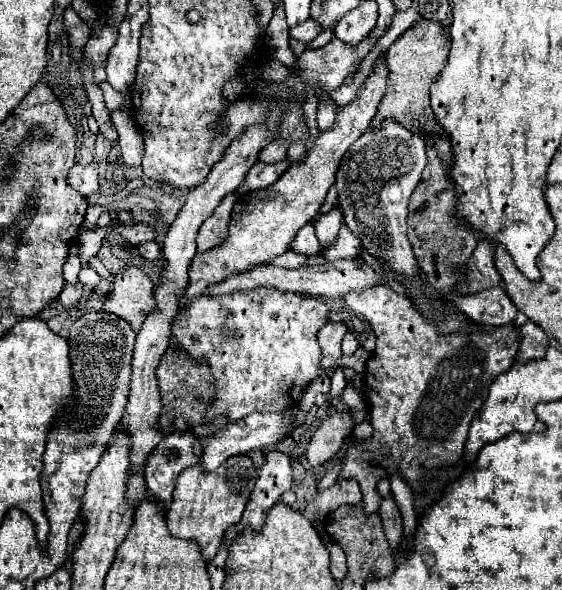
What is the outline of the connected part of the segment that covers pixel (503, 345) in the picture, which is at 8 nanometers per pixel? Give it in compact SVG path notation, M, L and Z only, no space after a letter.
M367 288L365 292L351 292L343 296L345 304L369 320L373 326L377 346L373 356L367 360L367 370L363 374L363 382L367 384L367 402L369 402L369 416L373 424L373 436L359 444L349 446L345 454L345 466L339 478L357 478L363 490L363 506L365 512L377 512L381 496L375 490L377 480L383 474L393 472L395 468L403 474L403 478L411 484L413 490L421 488L421 480L429 476L423 468L439 468L451 466L463 454L467 434L471 428L471 420L475 412L483 406L485 396L493 380L511 368L519 346L521 346L521 332L517 324L503 324L503 326L483 326L475 324L469 330L459 330L451 334L439 332L439 322L425 320L423 314L413 306L413 302L393 288Z

